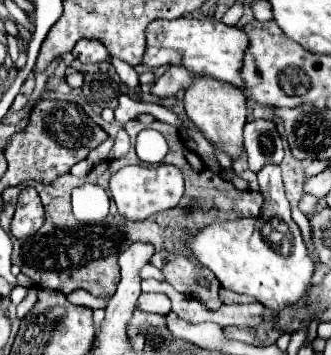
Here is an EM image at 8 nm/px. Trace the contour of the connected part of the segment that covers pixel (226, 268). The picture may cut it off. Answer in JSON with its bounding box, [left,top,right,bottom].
[183,164,313,312]

